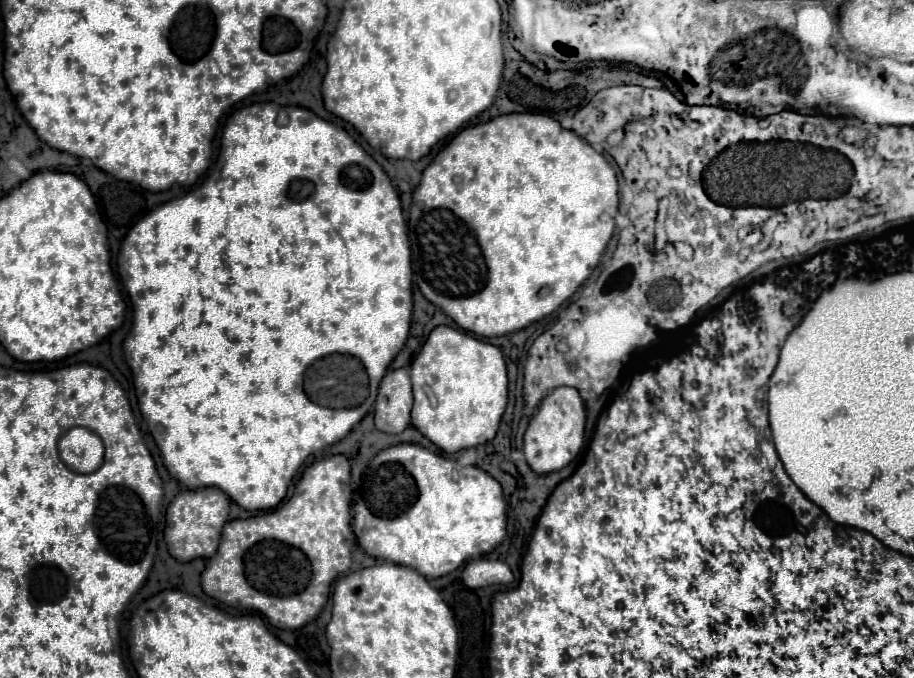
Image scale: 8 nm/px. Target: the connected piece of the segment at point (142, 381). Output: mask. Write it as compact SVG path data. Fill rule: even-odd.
M262 102L233 112L224 126L220 154L208 180L199 188L149 210L130 228L118 254L118 272L134 308L134 326L124 341L124 353L132 368L140 410L162 452L164 466L186 488L216 486L246 510L278 506L306 458L342 440L366 416L388 364L409 336L412 322L411 251L402 204L388 174L344 128L300 106L284 106L288 124L278 126L278 110L278 104Z

